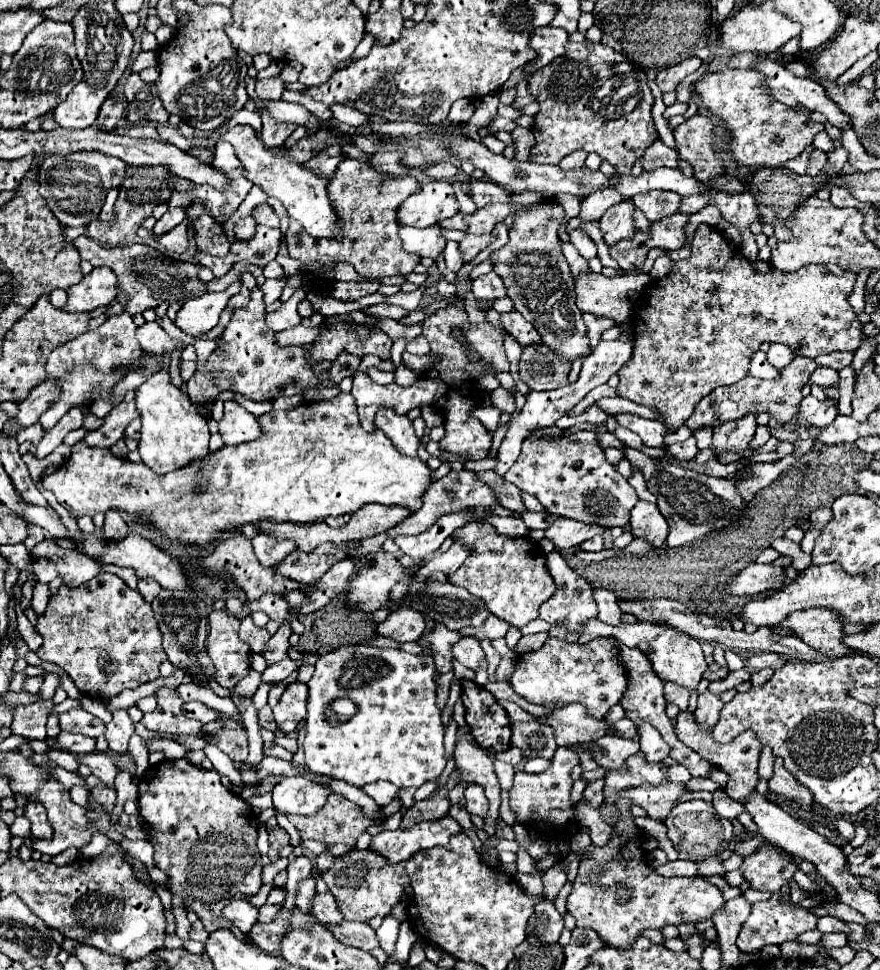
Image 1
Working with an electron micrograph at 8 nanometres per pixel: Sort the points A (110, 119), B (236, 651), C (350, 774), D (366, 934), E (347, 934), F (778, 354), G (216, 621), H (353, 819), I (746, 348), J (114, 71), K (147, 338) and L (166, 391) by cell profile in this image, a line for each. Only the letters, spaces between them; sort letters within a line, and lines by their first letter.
A
B G
C
D E
F
H
I
J
K
L

